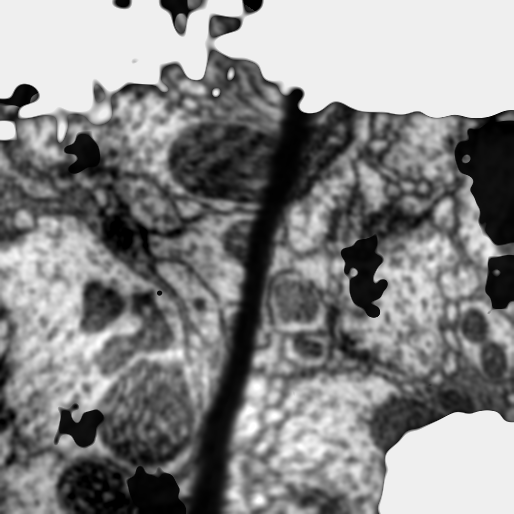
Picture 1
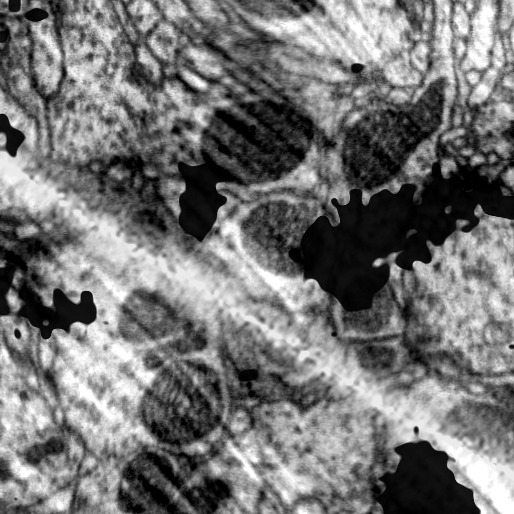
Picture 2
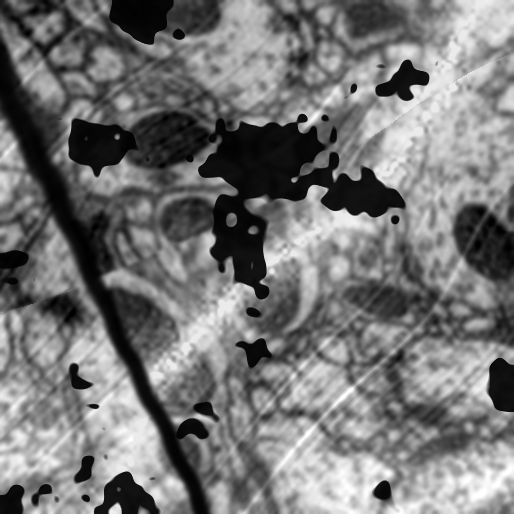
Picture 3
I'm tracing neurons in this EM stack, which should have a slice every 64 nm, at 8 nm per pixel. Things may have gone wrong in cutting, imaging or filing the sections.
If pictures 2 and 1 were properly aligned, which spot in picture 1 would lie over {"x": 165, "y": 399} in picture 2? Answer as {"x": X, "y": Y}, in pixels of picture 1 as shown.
{"x": 123, "y": 408}

